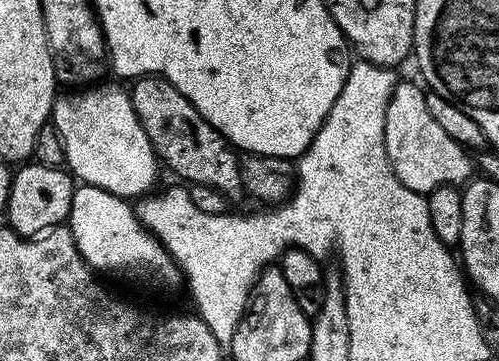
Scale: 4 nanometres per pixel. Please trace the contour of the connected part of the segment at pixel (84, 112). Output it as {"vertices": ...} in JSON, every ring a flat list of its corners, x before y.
{"vertices":[[114,85,98,88,66,91,63,97,61,94,54,98,52,123,60,131,66,165,79,182,95,185,117,197,141,198,155,188,159,158,132,107,129,92]]}

